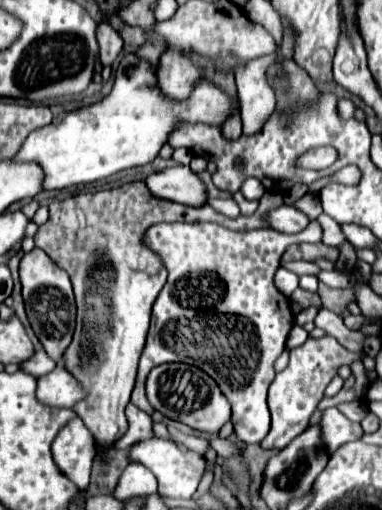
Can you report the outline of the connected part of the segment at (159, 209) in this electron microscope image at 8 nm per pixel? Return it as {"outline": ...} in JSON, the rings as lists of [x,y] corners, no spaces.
{"outline":[[[129,182],[113,190],[103,192],[87,192],[77,194],[63,202],[49,204],[49,220],[39,226],[35,234],[35,246],[45,250],[71,278],[75,300],[77,300],[77,326],[73,334],[73,342],[63,354],[65,368],[75,374],[75,380],[83,386],[87,396],[79,400],[73,410],[85,422],[87,430],[93,434],[97,442],[97,452],[109,450],[125,432],[127,432],[127,418],[125,406],[129,404],[131,390],[135,386],[135,374],[139,356],[145,346],[145,336],[149,330],[151,306],[167,280],[167,268],[159,254],[155,254],[145,244],[145,232],[159,222],[215,222],[231,230],[255,230],[255,228],[271,228],[267,226],[267,214],[279,206],[283,206],[283,195],[280,192],[268,190],[259,201],[259,206],[253,216],[239,216],[235,220],[215,212],[213,208],[191,208],[171,200],[155,198],[145,182]]]}

